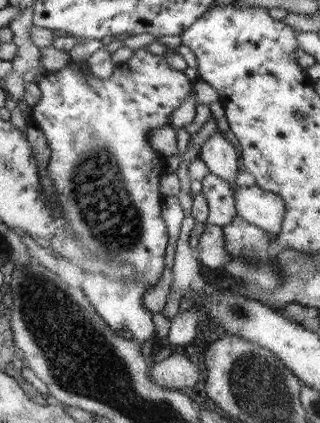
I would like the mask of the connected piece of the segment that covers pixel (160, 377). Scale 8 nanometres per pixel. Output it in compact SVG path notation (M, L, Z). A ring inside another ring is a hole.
M173 352L170 357L148 368L148 376L165 390L188 390L197 382L203 382L203 371L190 357L181 352Z

